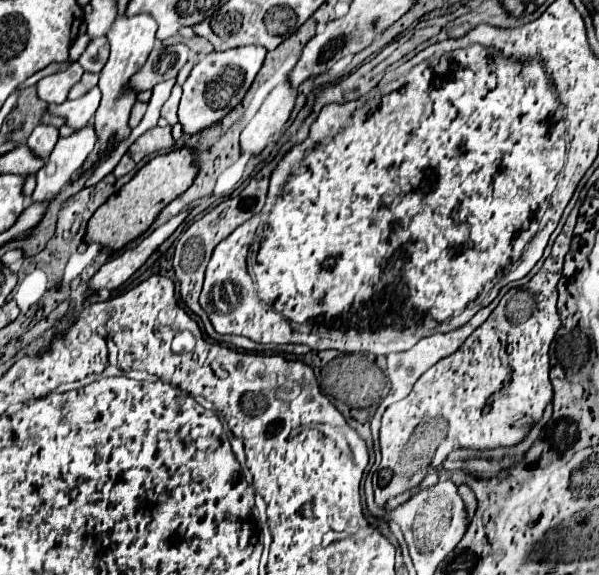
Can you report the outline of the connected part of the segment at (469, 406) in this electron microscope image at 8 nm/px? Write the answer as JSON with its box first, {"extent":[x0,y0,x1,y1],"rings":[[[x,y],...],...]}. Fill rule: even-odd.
{"extent":[374,241,560,505],"rings":[[[554,241],[552,255],[550,259],[544,261],[542,269],[522,289],[510,289],[500,299],[496,311],[492,311],[492,315],[462,343],[462,347],[456,353],[430,367],[420,377],[420,381],[414,385],[412,393],[406,399],[386,409],[380,429],[380,447],[382,447],[380,467],[392,471],[392,481],[386,487],[380,487],[378,483],[374,485],[378,505],[386,505],[390,497],[420,483],[426,475],[426,469],[436,470],[442,466],[442,461],[448,457],[452,449],[458,447],[494,449],[500,445],[516,445],[530,431],[530,427],[542,417],[546,395],[548,401],[552,397],[552,383],[548,379],[546,367],[548,367],[548,347],[560,323],[556,313],[558,279],[560,279],[558,241]],[[500,333],[506,333],[508,341],[512,341],[512,349],[506,349],[508,369],[512,371],[510,385],[500,395],[502,403],[496,401],[496,409],[494,409],[494,401],[492,401],[488,413],[482,415],[488,397],[494,391],[498,391],[502,387],[502,381],[506,381],[508,377],[508,371],[506,367],[500,365],[500,357],[498,357]]]}

